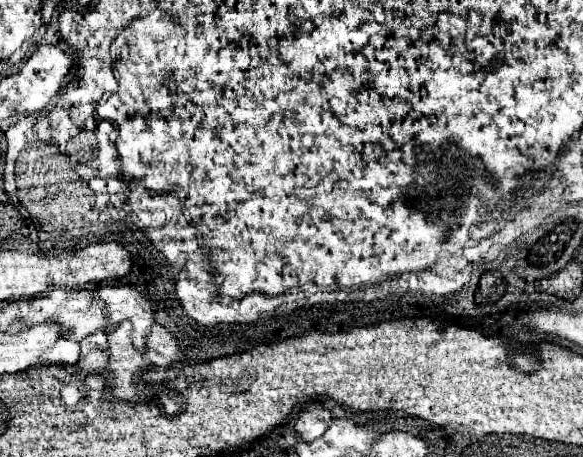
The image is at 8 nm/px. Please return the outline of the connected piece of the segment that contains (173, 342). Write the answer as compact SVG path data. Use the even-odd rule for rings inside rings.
M155 326L153 332L149 334L147 356L149 356L149 362L155 364L157 368L183 364L183 362L179 362L183 356L181 344L177 342L175 334L169 332L165 326Z

